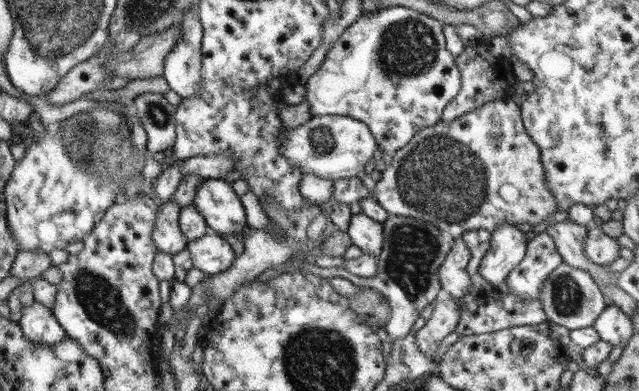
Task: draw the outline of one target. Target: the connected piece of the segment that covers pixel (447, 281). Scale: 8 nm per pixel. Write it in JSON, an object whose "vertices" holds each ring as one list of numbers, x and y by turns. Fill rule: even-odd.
{"vertices":[[453,238,451,249,437,270,440,288,457,300,468,292,471,284,466,270,469,256,469,250,465,247,464,241]]}

